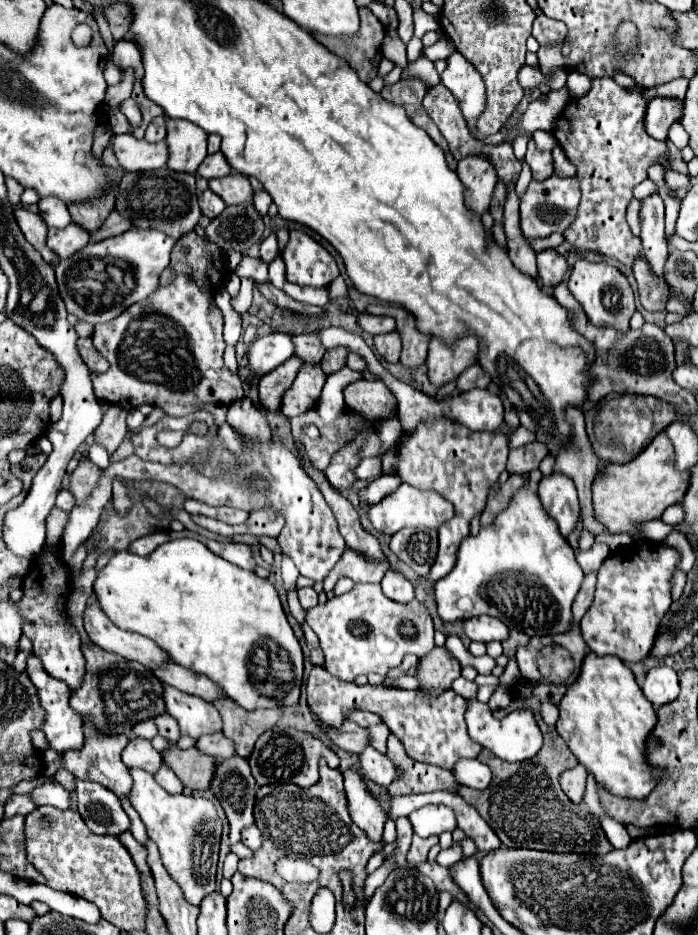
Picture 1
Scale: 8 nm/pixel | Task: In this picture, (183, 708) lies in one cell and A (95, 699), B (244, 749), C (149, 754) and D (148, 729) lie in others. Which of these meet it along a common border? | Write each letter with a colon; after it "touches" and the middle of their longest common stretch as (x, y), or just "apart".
A: touches (163, 698)
B: touches (219, 715)
C: apart
D: apart

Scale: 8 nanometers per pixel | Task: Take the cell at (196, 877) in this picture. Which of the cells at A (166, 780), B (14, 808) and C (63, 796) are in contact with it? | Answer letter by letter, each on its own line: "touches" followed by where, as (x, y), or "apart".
A: touches (164, 787)
B: apart
C: apart

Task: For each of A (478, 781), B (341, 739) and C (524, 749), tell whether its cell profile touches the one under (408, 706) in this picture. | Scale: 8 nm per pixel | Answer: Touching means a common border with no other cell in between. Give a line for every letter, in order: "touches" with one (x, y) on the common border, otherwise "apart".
A: touches (462, 759)
B: touches (332, 727)
C: touches (467, 728)

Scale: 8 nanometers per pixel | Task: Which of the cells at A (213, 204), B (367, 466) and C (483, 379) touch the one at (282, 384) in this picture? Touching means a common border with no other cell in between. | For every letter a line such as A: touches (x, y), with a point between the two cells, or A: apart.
A: apart
B: apart
C: apart

